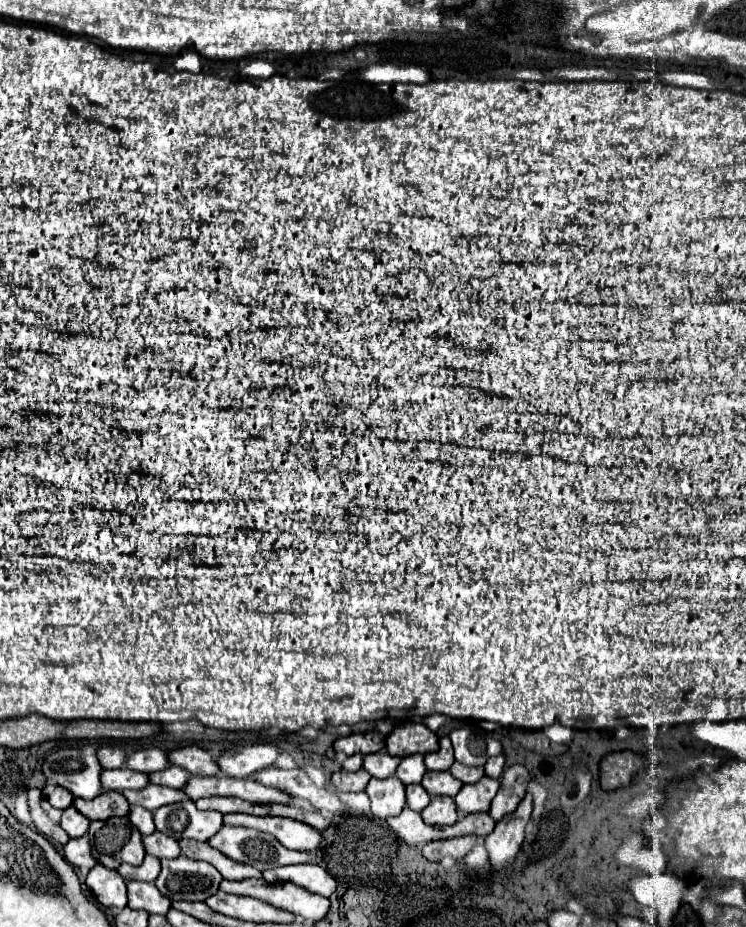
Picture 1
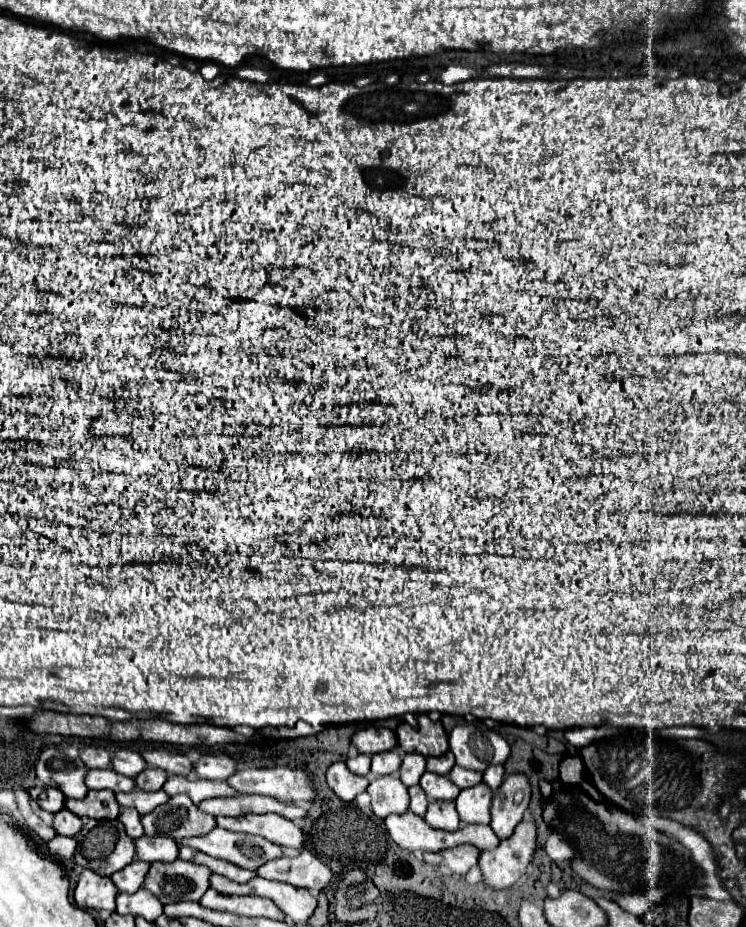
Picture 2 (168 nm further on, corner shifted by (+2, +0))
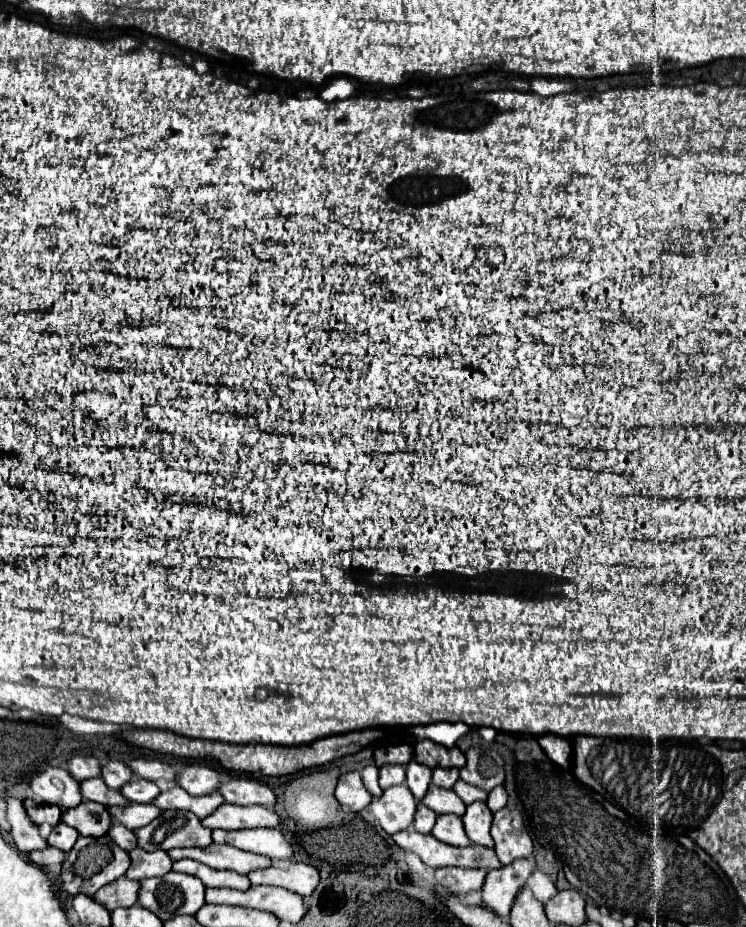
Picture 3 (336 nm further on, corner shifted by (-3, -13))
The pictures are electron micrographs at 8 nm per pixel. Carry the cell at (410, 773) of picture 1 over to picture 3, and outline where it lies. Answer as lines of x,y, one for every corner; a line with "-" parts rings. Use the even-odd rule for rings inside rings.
410,761
406,765
406,785
412,791
416,801
420,801
426,795
430,781
432,781
432,769
428,769
426,765
420,765
416,761

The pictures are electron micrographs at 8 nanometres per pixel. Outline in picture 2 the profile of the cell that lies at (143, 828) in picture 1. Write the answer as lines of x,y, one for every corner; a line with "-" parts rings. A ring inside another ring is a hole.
123,808
121,814
119,814
119,820
125,824
125,832
127,832
133,840
137,840
137,838
141,838
141,836
145,834
145,830
143,830
143,826
141,826
141,814
137,814
137,810
133,810
133,808

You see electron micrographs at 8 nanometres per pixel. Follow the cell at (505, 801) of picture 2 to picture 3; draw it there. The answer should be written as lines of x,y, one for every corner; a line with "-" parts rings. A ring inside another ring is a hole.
504,807
494,813
492,821
492,837
496,841
494,851
502,865
510,865
514,859
528,859
532,857
532,837
524,827
524,819
520,811
514,807

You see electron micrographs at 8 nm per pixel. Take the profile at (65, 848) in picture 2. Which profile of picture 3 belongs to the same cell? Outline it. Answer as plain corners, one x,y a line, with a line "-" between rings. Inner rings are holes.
46,847
42,851
30,851
28,859
36,865
60,865
64,861
64,853
56,847

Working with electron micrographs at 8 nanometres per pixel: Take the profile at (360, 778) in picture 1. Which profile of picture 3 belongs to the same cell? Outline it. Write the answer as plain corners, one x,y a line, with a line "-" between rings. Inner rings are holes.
348,771
340,775
336,787
336,799
350,811
362,811
370,805
372,795
366,791
360,771

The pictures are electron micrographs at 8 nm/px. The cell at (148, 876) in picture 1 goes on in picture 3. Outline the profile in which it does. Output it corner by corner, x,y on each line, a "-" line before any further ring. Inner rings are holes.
116,879
114,883
108,883
94,895
96,903
104,905
106,909
114,911
118,907
132,907
138,899
138,883
130,879

